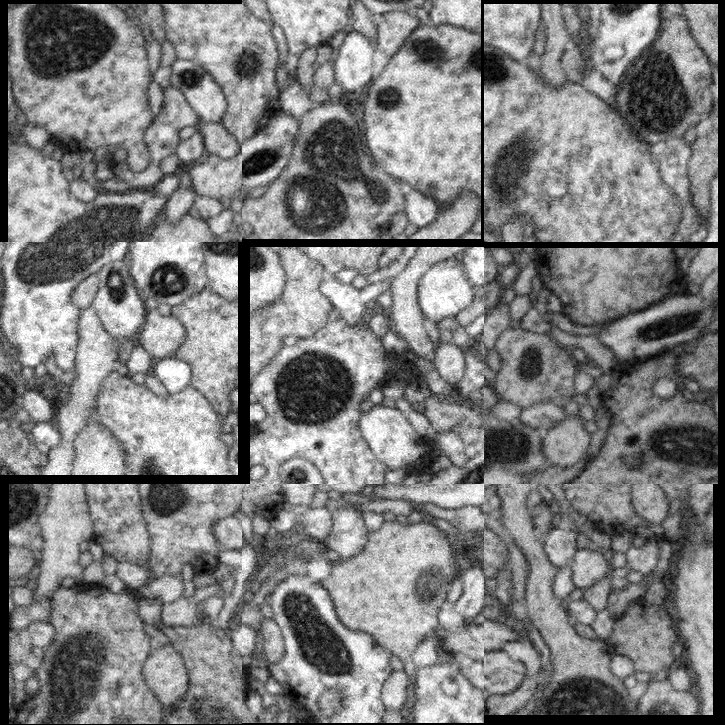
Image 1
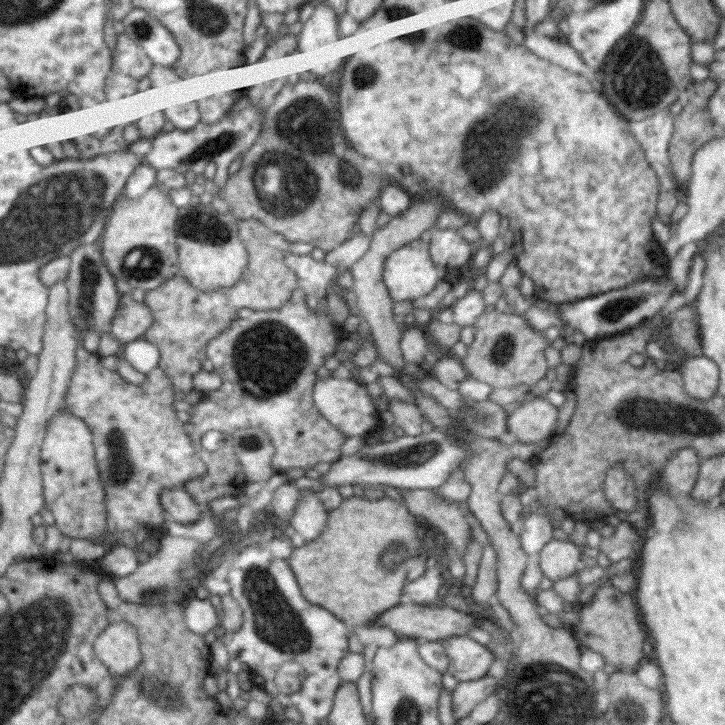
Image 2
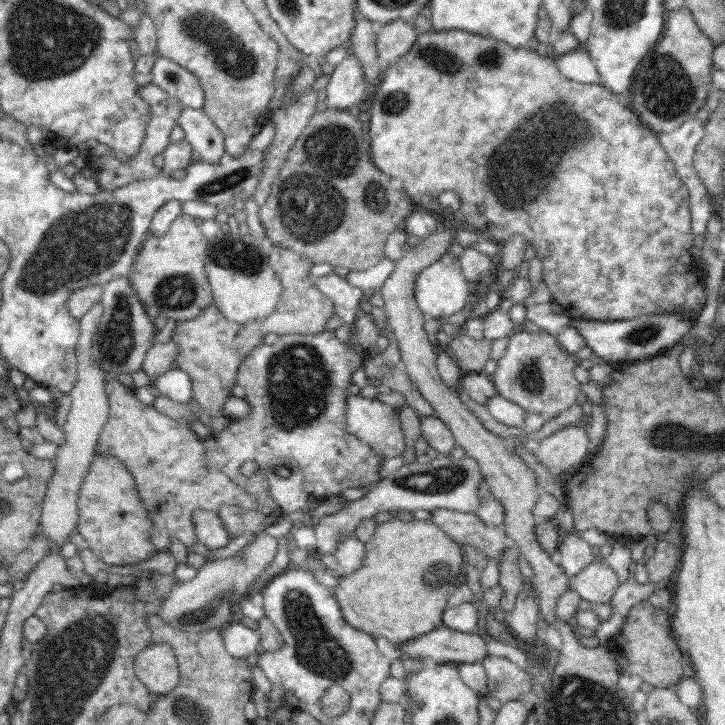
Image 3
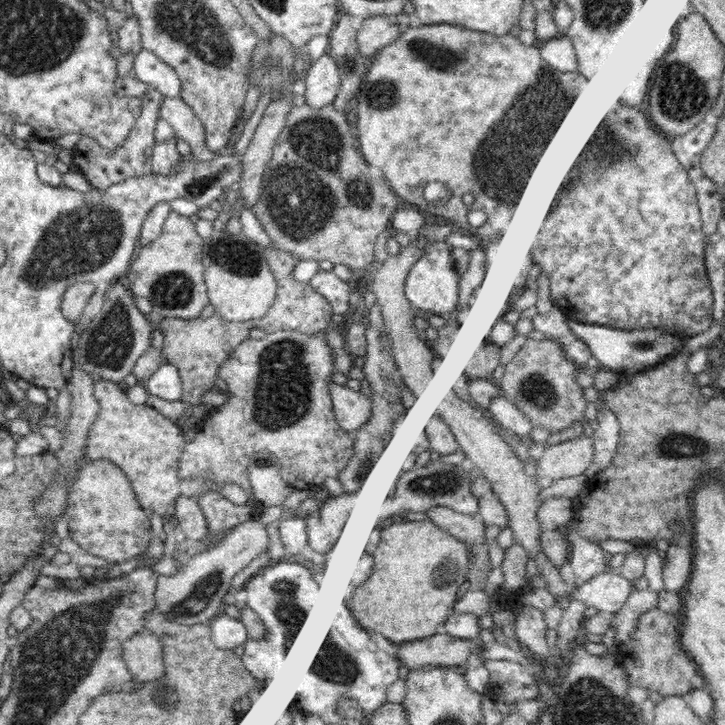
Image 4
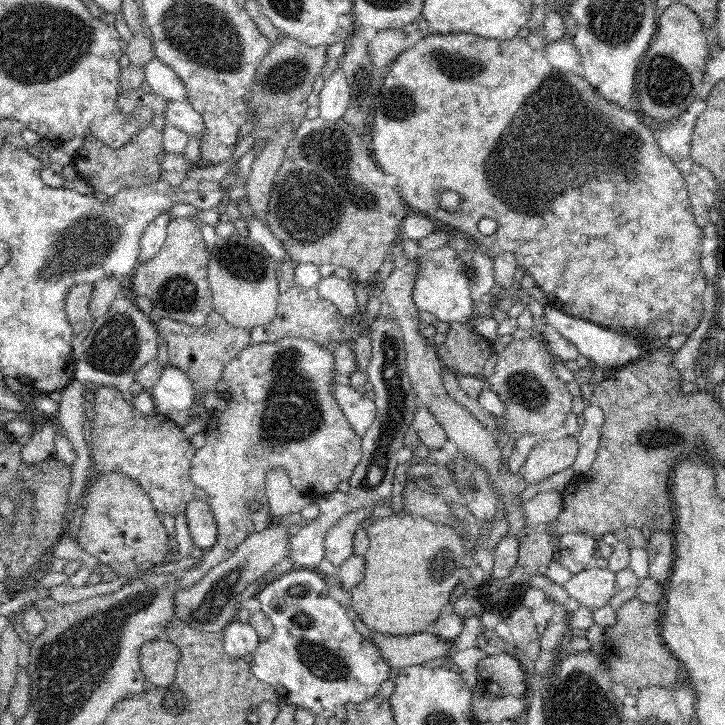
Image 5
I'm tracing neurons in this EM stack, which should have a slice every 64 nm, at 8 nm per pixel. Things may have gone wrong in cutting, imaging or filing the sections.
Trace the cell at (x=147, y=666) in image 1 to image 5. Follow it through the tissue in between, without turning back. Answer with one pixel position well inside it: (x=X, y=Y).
(x=159, y=659)

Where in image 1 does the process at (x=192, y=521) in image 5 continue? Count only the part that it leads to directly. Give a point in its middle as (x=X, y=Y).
(x=233, y=533)

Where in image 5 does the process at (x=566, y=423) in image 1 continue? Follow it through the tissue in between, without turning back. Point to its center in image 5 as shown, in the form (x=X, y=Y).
(x=548, y=457)

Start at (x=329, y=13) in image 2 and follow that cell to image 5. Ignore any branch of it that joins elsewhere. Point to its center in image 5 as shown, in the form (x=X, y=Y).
(x=334, y=99)

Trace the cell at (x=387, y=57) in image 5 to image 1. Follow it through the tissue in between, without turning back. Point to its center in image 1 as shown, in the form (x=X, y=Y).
(x=394, y=28)

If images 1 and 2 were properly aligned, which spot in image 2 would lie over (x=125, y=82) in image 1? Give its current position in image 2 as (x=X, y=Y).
(x=84, y=30)

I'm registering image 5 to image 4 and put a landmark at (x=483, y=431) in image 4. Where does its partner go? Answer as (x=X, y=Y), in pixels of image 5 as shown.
(x=476, y=427)

